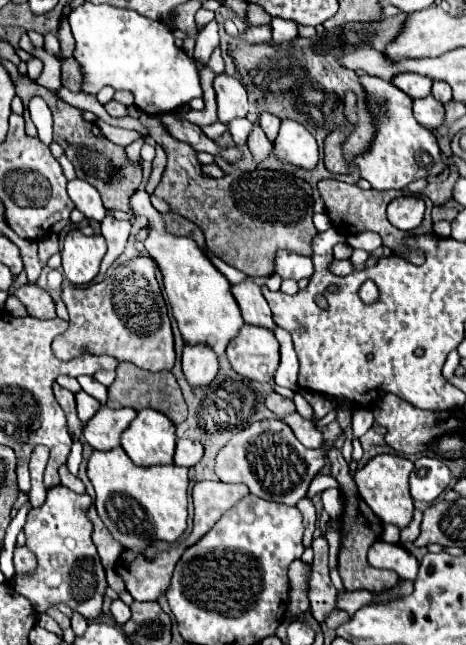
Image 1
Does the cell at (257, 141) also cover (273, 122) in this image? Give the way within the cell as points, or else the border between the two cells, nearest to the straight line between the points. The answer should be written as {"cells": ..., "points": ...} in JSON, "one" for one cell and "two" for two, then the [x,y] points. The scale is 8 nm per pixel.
{"cells":"two","points":[[259,119],[261,128],[264,130],[266,137],[268,137],[268,139],[271,142],[273,142]]}

